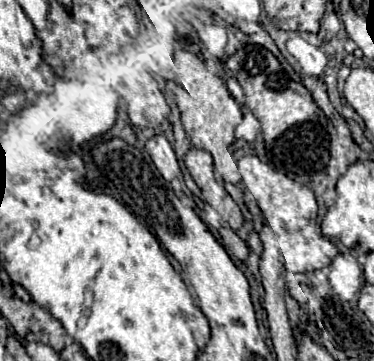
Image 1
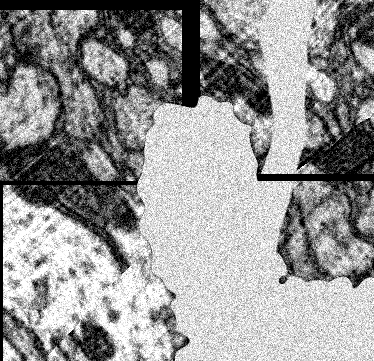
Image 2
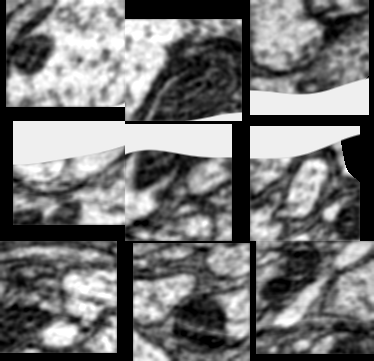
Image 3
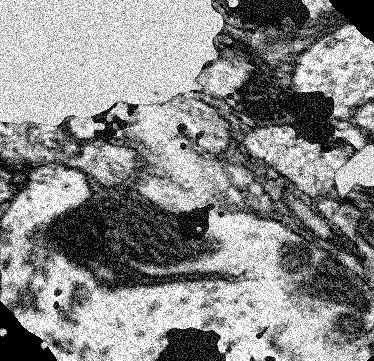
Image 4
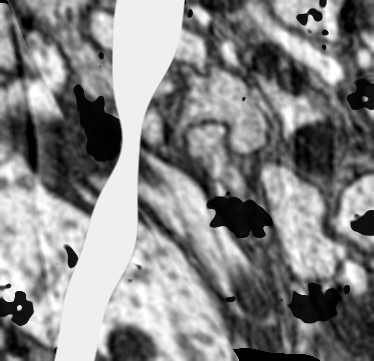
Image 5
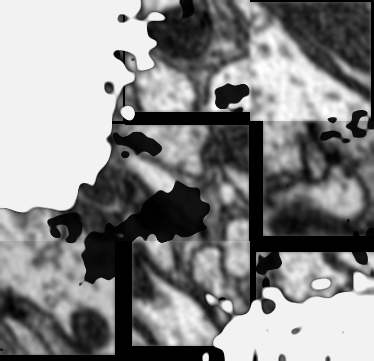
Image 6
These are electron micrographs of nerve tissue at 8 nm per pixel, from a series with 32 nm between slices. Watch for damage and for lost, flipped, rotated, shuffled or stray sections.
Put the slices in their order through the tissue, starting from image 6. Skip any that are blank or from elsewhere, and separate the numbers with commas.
6, 5, 4, 3, 2, 1

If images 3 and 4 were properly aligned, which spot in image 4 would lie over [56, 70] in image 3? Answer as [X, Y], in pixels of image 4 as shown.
[253, 352]

